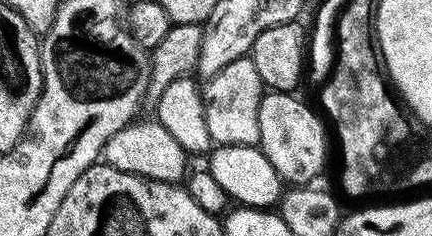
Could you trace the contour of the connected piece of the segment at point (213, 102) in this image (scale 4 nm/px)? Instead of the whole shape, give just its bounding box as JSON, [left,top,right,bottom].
[204,56,264,146]

